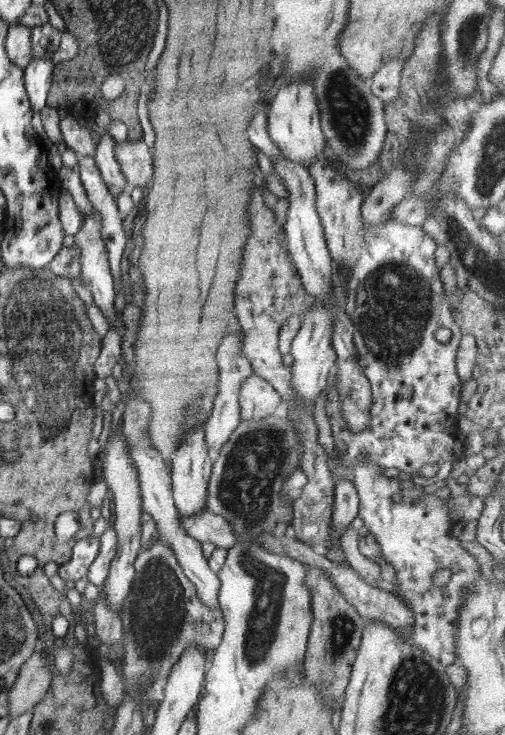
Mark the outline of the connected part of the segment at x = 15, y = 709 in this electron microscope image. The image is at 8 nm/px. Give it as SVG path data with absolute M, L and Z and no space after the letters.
M34 652L21 666L18 680L16 680L7 698L9 716L15 719L25 712L33 710L42 697L47 694L52 682L51 662L49 656Z

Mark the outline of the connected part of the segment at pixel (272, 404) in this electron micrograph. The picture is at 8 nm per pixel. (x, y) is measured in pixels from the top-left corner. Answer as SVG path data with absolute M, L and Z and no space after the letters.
M254 372L241 384L238 400L242 422L266 420L282 407L280 393L273 384Z

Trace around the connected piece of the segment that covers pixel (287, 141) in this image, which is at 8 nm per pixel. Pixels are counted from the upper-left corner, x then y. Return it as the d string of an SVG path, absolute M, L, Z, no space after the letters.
M286 82L271 101L266 109L270 139L276 144L276 148L280 148L283 158L309 168L315 156L324 151L326 145L320 124L320 108L312 83Z

